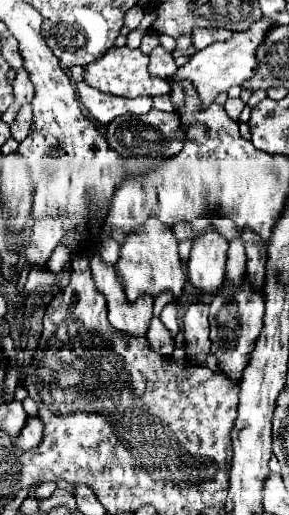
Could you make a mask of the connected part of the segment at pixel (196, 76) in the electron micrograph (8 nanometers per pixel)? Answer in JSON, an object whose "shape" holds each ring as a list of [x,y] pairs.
{"shape":[[[261,18],[261,22],[253,22],[253,26],[245,32],[235,32],[231,40],[225,40],[225,42],[213,42],[209,44],[207,48],[195,52],[189,62],[185,66],[181,66],[171,78],[171,102],[175,104],[175,110],[179,110],[179,106],[185,102],[185,88],[183,88],[183,82],[189,82],[193,84],[199,100],[201,100],[201,106],[203,108],[209,108],[215,98],[221,94],[221,92],[227,92],[231,86],[237,86],[241,84],[243,80],[251,78],[255,74],[255,68],[257,68],[257,58],[255,58],[255,48],[263,42],[267,30],[273,26],[273,22],[269,22],[267,18]]]}

